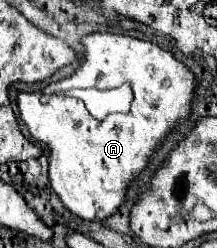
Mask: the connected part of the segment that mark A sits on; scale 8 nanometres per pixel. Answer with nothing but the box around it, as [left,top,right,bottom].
[16,32,194,222]

